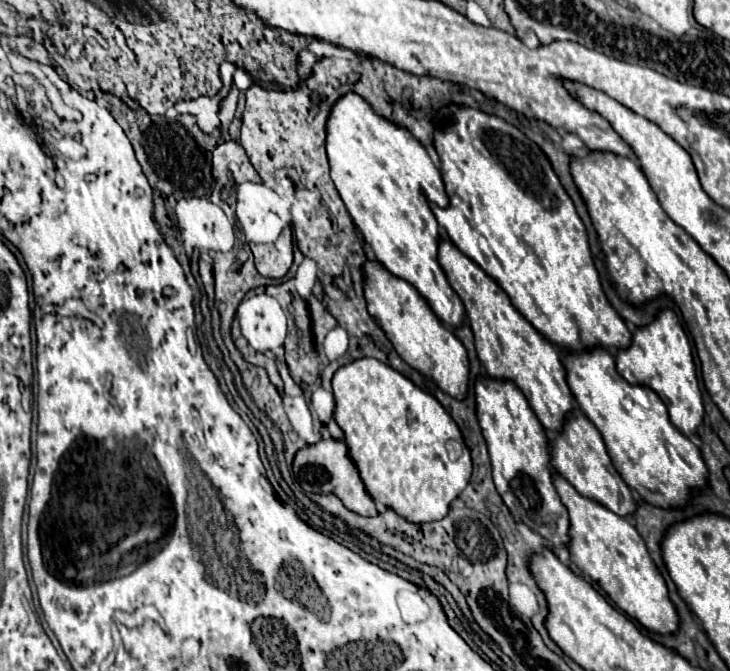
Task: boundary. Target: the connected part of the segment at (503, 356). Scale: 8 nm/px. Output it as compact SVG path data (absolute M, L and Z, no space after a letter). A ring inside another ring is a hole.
M442 238L438 244L438 262L464 304L470 328L474 332L474 344L480 362L492 378L512 380L526 396L530 408L548 432L558 432L566 414L574 408L572 392L566 384L560 352L546 340L510 302L508 294L468 256L464 256L450 240Z

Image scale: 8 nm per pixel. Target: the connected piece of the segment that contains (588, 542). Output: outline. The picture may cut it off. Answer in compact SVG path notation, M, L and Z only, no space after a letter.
M558 472L552 474L552 480L570 516L568 550L572 564L576 564L584 576L592 578L592 582L596 582L618 608L638 620L644 628L658 634L674 632L678 628L678 612L668 598L666 582L654 566L636 528L622 516L610 512L606 506L584 498Z

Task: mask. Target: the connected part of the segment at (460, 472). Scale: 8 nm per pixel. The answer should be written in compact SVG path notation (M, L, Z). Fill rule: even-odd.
M360 358L340 366L332 378L332 392L336 402L334 420L344 432L348 456L358 468L358 474L370 498L416 524L442 520L448 514L450 502L466 488L468 478L472 474L472 460L466 446L458 462L452 462L448 458L446 442L448 440L464 442L464 440L456 422L442 408L442 404L432 394L422 392L400 372L396 372L394 368L376 358Z

